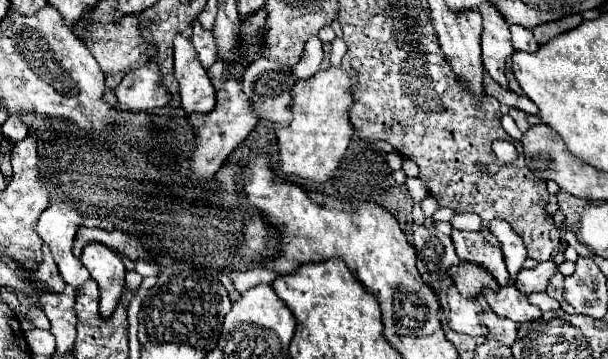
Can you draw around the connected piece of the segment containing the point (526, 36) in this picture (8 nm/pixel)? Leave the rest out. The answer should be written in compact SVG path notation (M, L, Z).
M519 24L511 26L511 40L513 40L515 50L525 50L525 52L535 52L537 50L537 42L535 42L533 32L529 28L519 26Z

